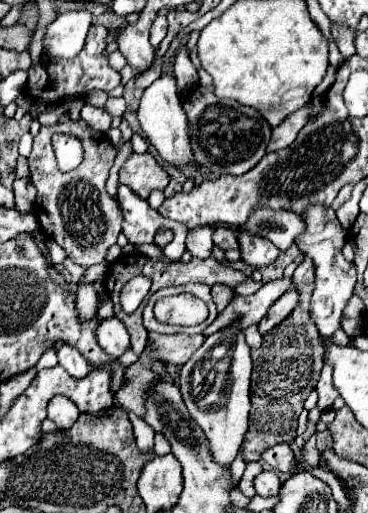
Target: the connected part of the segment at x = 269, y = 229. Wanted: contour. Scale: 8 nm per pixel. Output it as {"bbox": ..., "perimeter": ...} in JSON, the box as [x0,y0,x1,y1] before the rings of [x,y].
{"bbox":[242,209,306,251],"perimeter":[[[256,209],[242,229],[262,235],[270,239],[278,249],[286,251],[298,235],[304,233],[306,221],[292,211],[270,211],[270,209]]]}

